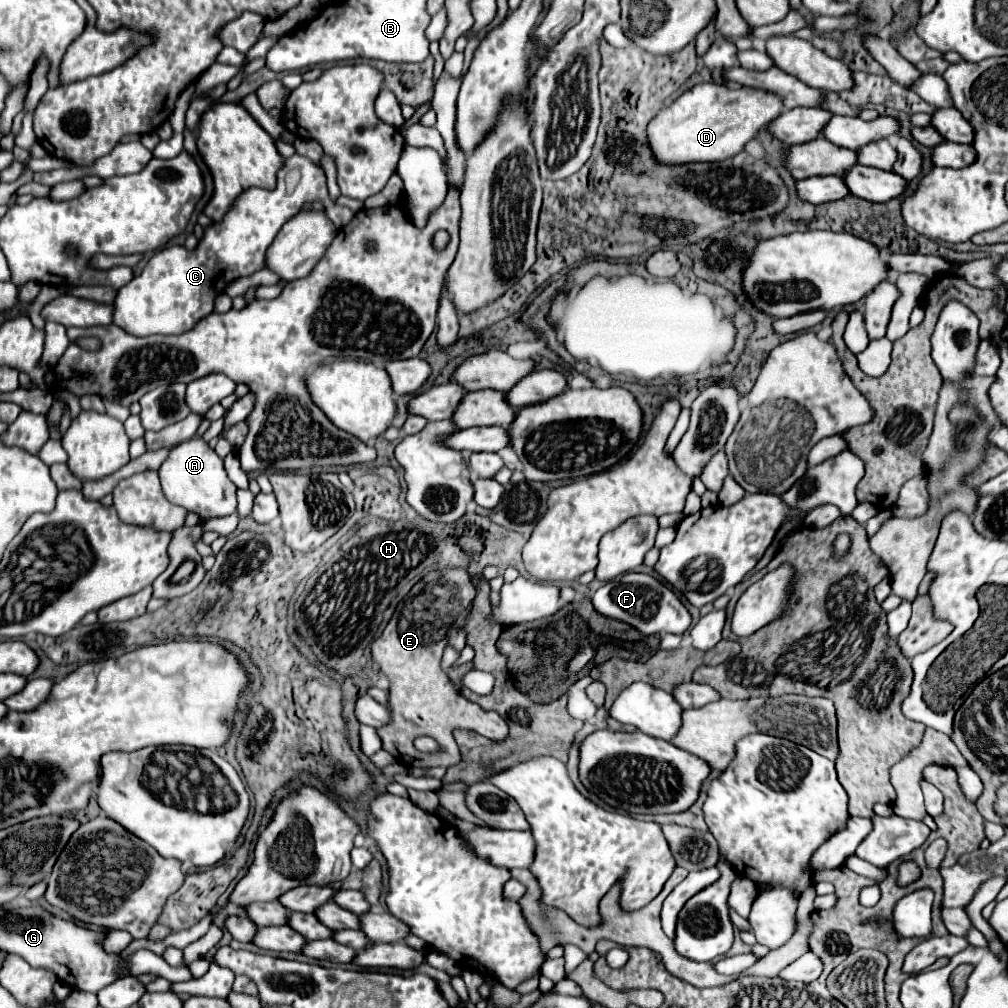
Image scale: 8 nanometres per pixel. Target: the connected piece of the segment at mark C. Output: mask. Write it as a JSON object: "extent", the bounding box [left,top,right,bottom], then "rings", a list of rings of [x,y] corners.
{"extent":[114,154,354,336],"rings":[[[296,154],[296,156],[288,158],[284,168],[280,170],[276,190],[270,192],[270,190],[262,190],[262,188],[250,188],[250,190],[242,192],[238,196],[238,200],[234,202],[234,206],[230,208],[228,216],[220,224],[212,224],[210,228],[206,228],[204,238],[194,252],[188,252],[184,246],[166,246],[164,250],[156,252],[144,266],[142,274],[118,290],[116,300],[114,300],[114,324],[134,336],[148,336],[148,334],[178,336],[178,334],[188,332],[190,328],[194,328],[196,322],[200,322],[204,316],[212,314],[214,298],[224,292],[224,286],[228,282],[232,282],[238,276],[248,276],[248,274],[264,268],[266,248],[272,244],[272,240],[276,238],[282,224],[286,220],[290,220],[292,216],[296,216],[298,208],[302,208],[302,204],[312,202],[312,200],[324,202],[328,218],[338,229],[346,226],[354,217],[351,209],[337,205],[328,198],[324,172],[318,166],[314,166],[308,158]]]}

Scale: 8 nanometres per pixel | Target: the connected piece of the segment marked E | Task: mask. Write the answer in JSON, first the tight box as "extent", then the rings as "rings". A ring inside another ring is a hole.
{"extent":[372,570,510,768],"rings":[[[448,570],[448,574],[442,578],[438,578],[436,572],[430,572],[398,604],[382,636],[372,644],[372,658],[376,660],[380,670],[390,678],[388,706],[392,710],[392,722],[388,726],[378,728],[378,734],[382,738],[382,748],[388,750],[404,766],[408,766],[408,760],[412,766],[418,768],[450,768],[458,764],[462,760],[462,754],[452,736],[456,728],[480,732],[482,736],[494,742],[504,742],[510,734],[508,722],[498,712],[488,712],[478,704],[466,700],[456,690],[446,672],[440,668],[444,648],[448,646],[448,630],[450,626],[462,626],[462,620],[468,618],[468,610],[472,608],[474,596],[474,582],[464,570]],[[456,572],[462,576],[456,576]],[[418,736],[432,736],[444,748],[444,752],[418,752],[414,748],[414,738]]]}

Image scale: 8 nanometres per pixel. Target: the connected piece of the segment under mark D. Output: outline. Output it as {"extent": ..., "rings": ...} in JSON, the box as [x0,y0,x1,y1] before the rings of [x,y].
{"extent":[646,84,782,166],"rings":[[[698,84],[686,90],[670,106],[662,108],[646,126],[646,142],[654,162],[666,166],[682,166],[696,162],[728,160],[744,150],[756,134],[778,118],[782,102],[768,92],[754,88],[728,90],[716,84]]]}

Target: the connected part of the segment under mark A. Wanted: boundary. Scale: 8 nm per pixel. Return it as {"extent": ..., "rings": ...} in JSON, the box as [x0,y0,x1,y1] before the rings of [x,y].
{"extent":[162,438,236,522],"rings":[[[192,438],[170,450],[170,488],[162,488],[168,502],[196,512],[202,522],[236,512],[236,486],[224,470],[224,460],[202,440]]]}

